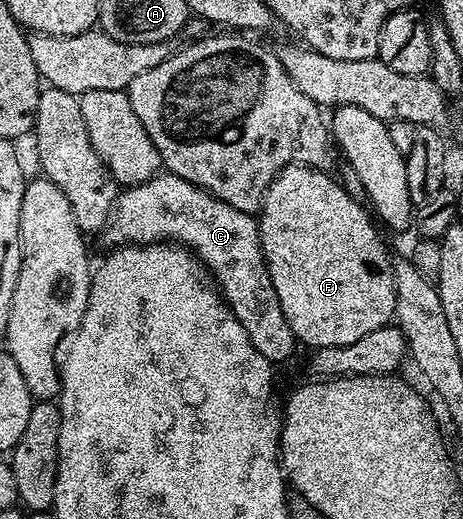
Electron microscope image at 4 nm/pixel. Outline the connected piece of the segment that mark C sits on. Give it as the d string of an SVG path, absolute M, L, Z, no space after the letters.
M160 170L143 182L125 187L116 196L107 232L114 242L113 245L116 246L156 246L161 242L175 242L177 245L185 244L186 247L193 248L200 255L201 262L212 271L217 284L215 287L223 303L233 318L246 330L258 354L272 361L273 365L280 366L280 363L290 359L292 351L298 348L297 338L286 322L286 314L282 314L282 306L270 282L268 267L260 249L260 230L257 221L249 213L213 194L207 187L193 183L182 176L175 176L173 172Z

